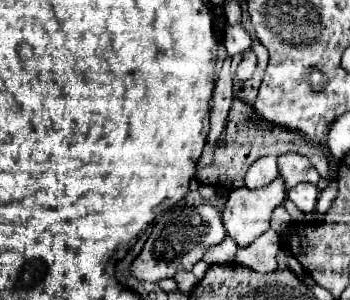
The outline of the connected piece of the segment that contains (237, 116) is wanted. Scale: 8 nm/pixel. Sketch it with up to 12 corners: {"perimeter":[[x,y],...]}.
{"perimeter":[[235,98],[201,184],[243,186],[263,156],[299,152],[327,180],[329,160],[301,132],[261,122]]}

